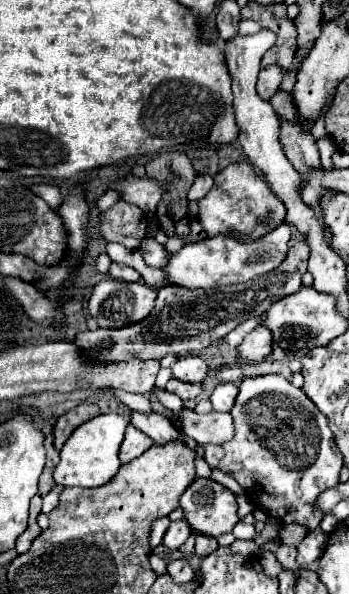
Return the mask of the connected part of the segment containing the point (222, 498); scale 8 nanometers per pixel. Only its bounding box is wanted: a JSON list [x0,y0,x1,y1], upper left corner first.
[181,477,237,537]

